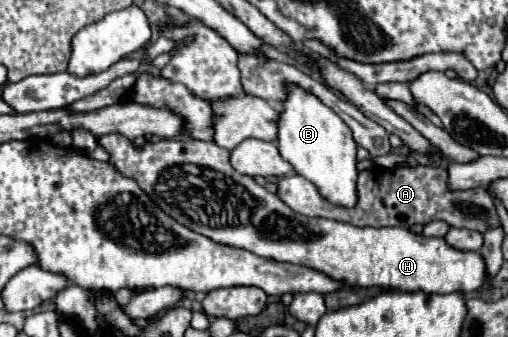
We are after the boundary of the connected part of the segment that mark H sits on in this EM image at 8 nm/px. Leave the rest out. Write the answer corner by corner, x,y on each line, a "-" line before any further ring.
110,133
110,135
104,135
98,139
98,143
110,153
110,163
116,165
116,169
126,175
126,177
132,177
142,191
148,193
148,197
158,205
162,207
168,215
172,215
178,223
184,223
188,229
200,233
200,235
206,235
210,237
212,241
216,243
222,243
222,245
230,245
230,247
240,247
240,249
246,249
254,255
260,255
260,257
266,257
266,259
274,259
274,261
286,261
286,263
296,263
296,265
304,265
304,267
310,267
310,269
316,269
324,275
328,275
330,279
334,281
340,281
352,289
364,289
364,287
384,287
384,289
400,289
400,291
424,291
424,293
454,293
454,291
464,291
464,293
470,293
470,291
476,291
480,289
484,283
486,283
486,269
484,269
484,261
478,253
472,253
472,251
456,251
454,247
448,247
444,243
444,239
436,239
436,237
422,237
422,235
416,235
408,229
402,229
402,227
394,227
394,229
384,229
384,227
354,227
350,223
340,223
340,221
330,221
330,219
312,219
312,217
306,217
306,215
300,215
296,211
292,211
278,195
266,191
262,185
258,185
252,177
248,175
240,175
238,171
234,171
234,167
230,165
228,161
228,151
224,151
222,147
218,147
216,143
206,143
206,141
196,141
196,139
160,139
160,141
148,141
144,143
142,151
136,151
132,147
132,143
128,139
124,139
124,135
118,135
118,133

